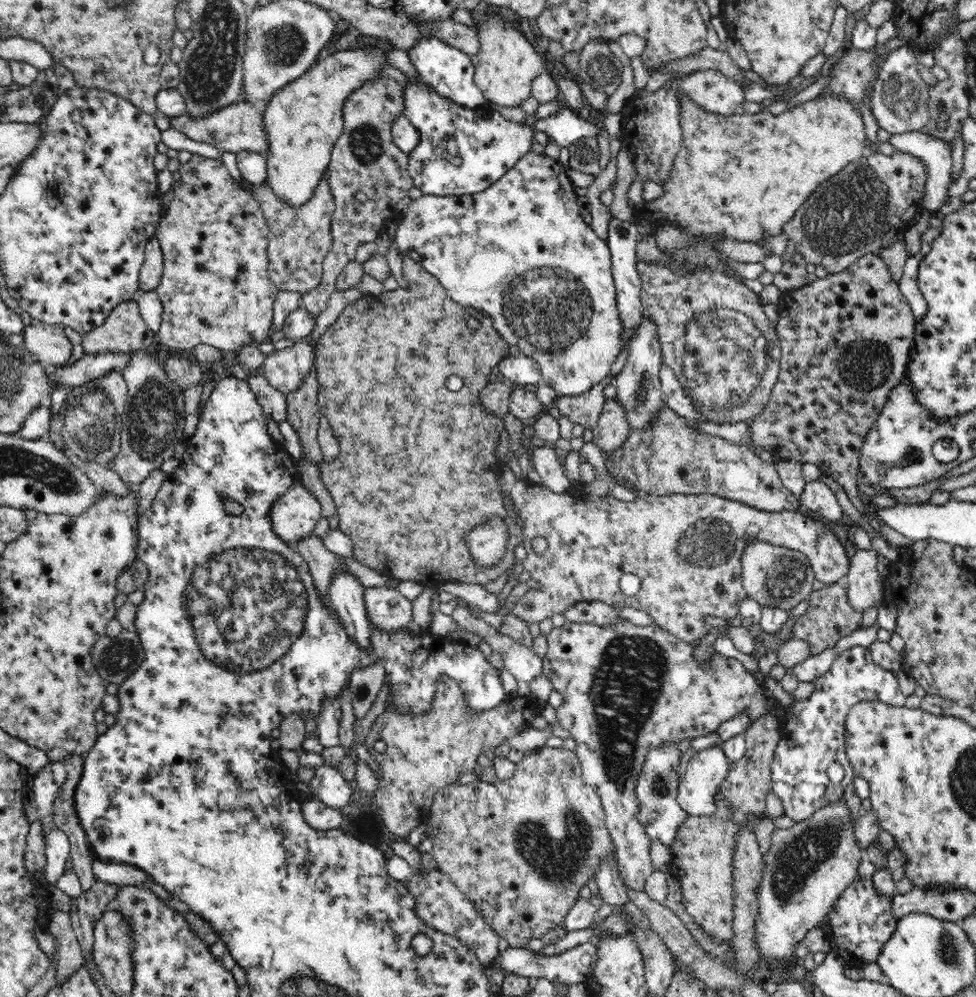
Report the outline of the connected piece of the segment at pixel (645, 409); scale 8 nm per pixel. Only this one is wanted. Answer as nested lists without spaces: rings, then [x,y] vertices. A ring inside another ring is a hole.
[[[642,314],[641,324],[637,329],[628,362],[620,374],[615,378],[615,388],[618,389],[615,398],[626,409],[627,419],[631,428],[642,428],[644,424],[654,421],[656,414],[664,404],[661,388],[660,370],[664,364],[662,346],[658,339],[658,327],[649,316]]]

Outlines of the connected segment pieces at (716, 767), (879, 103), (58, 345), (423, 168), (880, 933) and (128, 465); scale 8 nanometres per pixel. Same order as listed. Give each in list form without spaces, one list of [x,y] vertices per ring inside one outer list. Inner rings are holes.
[[[723,742],[694,753],[686,764],[685,772],[678,776],[678,805],[691,816],[708,817],[717,812],[714,797],[720,782],[726,778],[730,768],[728,757],[723,749]]]
[[[906,45],[894,49],[881,66],[881,73],[873,88],[871,112],[880,129],[888,131],[891,135],[922,132],[930,124],[931,116],[928,110],[930,85],[920,74],[919,66],[914,51],[908,49]]]
[[[33,320],[25,326],[22,335],[23,348],[34,360],[50,368],[64,365],[71,356],[72,344],[65,330],[58,326]]]
[[[409,75],[405,76],[405,84],[402,86],[402,114],[416,128],[420,134],[420,142],[412,152],[408,152],[408,172],[412,177],[414,186],[420,188],[424,195],[434,196],[462,196],[474,195],[490,188],[497,180],[500,180],[504,173],[512,168],[519,160],[526,156],[532,148],[536,132],[546,134],[550,141],[556,143],[560,148],[567,147],[575,140],[584,136],[594,137],[601,132],[601,128],[586,122],[577,111],[563,106],[553,115],[545,118],[536,118],[532,126],[510,122],[496,111],[487,106],[477,109],[466,108],[464,105],[456,104],[453,100],[440,96],[432,88],[428,88],[424,82]]]
[[[871,878],[864,882],[853,882],[835,902],[830,924],[826,929],[830,938],[831,951],[836,957],[842,957],[846,966],[862,970],[865,964],[876,962],[884,944],[892,937],[897,926],[896,917],[890,911],[890,897],[876,893]]]
[[[146,350],[132,352],[132,360],[128,368],[122,373],[128,383],[128,398],[126,408],[121,414],[121,449],[114,460],[115,471],[122,480],[130,486],[138,487],[144,479],[147,479],[153,471],[160,470],[164,461],[174,458],[176,444],[185,440],[182,431],[184,430],[186,412],[183,392],[178,386],[173,386],[164,371],[164,364]]]

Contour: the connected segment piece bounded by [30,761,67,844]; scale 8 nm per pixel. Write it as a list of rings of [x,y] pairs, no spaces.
[[[52,761],[48,763],[41,771],[38,771],[35,775],[30,777],[30,784],[32,786],[31,795],[35,799],[36,807],[37,807],[37,819],[40,821],[42,825],[42,835],[43,841],[46,844],[46,836],[54,830],[54,805],[55,798],[58,794],[58,790],[62,784],[64,784],[64,780],[66,780],[67,770],[64,761]]]

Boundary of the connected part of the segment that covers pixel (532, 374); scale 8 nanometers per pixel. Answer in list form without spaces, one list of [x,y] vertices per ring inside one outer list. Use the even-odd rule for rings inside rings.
[[[520,354],[503,359],[496,367],[504,375],[507,382],[512,384],[536,384],[541,382],[541,369],[536,360]]]

